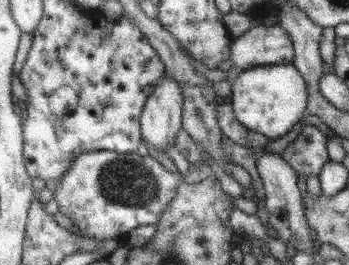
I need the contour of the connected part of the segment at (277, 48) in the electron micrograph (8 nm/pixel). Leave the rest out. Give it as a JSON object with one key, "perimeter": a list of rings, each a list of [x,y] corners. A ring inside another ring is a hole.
{"perimeter":[[[257,23],[241,36],[232,37],[229,56],[232,65],[243,70],[292,62],[294,48],[289,35],[278,24],[265,26]]]}

